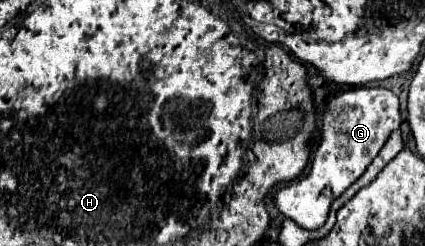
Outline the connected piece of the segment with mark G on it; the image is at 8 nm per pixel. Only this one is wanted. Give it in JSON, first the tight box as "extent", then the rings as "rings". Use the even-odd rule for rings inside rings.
{"extent":[274,88,402,230],"rings":[[[354,88],[336,95],[326,106],[320,142],[314,150],[310,172],[280,188],[274,194],[274,206],[280,210],[280,214],[306,230],[322,226],[322,222],[326,222],[330,202],[364,174],[390,132],[398,130],[400,124],[402,116],[398,96],[386,88]]]}

